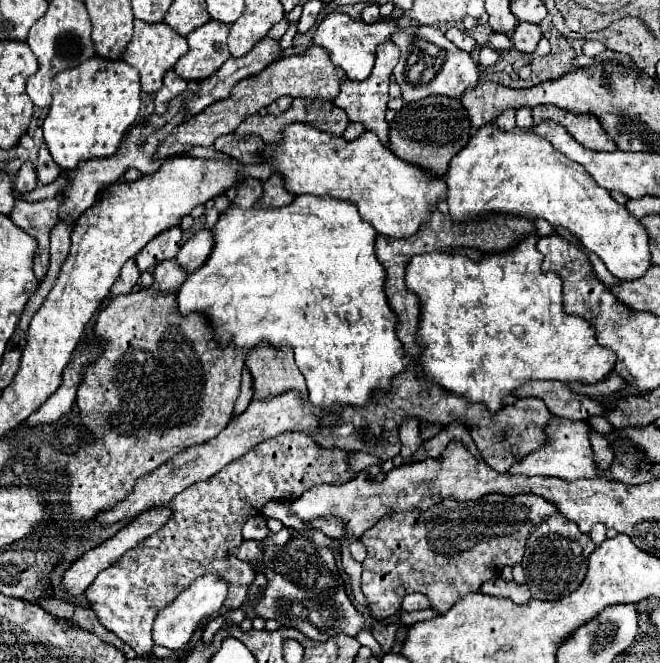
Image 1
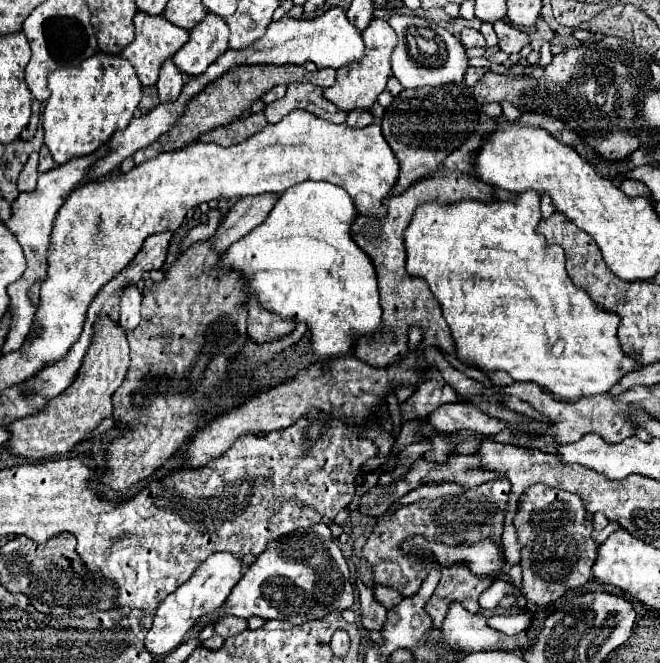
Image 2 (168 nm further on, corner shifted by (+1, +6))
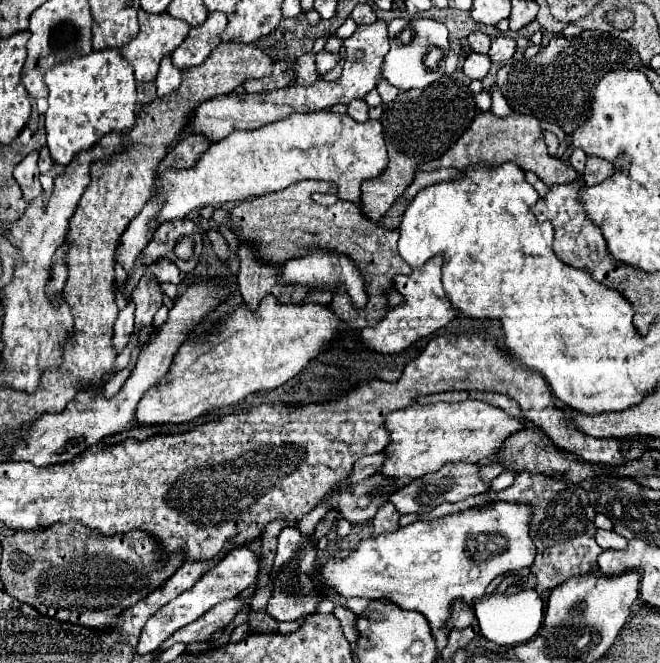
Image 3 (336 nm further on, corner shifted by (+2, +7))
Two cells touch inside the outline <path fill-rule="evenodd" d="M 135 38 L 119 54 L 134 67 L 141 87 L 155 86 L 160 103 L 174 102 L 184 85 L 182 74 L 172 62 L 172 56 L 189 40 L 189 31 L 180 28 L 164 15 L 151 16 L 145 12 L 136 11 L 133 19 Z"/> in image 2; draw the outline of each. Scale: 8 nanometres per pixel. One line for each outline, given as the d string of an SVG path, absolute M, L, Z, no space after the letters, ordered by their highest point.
M136 11L133 19L135 38L119 54L121 58L129 61L134 67L141 87L155 86L159 77L160 67L169 60L188 42L189 31L180 28L164 15L151 16L145 12Z
M172 59L165 60L160 67L160 73L156 82L157 95L160 103L174 102L184 85L183 73L176 68Z

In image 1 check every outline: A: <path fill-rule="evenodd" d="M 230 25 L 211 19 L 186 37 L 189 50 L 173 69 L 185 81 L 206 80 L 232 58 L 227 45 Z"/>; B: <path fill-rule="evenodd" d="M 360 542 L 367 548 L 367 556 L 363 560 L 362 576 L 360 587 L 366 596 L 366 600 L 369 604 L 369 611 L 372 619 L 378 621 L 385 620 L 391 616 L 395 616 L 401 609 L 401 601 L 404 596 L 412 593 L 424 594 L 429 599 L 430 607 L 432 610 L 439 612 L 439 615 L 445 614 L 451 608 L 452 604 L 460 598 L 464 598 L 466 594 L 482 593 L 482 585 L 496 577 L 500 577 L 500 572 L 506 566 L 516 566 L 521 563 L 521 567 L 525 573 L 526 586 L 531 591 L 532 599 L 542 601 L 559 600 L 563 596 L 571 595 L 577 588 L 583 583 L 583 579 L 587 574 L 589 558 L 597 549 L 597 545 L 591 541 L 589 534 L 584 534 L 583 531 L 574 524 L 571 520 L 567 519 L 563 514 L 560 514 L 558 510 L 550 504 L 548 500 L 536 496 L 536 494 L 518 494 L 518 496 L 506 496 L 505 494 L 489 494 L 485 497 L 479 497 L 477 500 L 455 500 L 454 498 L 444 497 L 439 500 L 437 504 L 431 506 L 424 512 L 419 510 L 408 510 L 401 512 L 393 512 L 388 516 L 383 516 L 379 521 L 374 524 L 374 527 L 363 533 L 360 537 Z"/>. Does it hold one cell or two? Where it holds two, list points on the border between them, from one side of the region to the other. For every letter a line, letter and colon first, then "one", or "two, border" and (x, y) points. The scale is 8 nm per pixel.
A: one
B: two, border (557, 512), (547, 515), (528, 533), (521, 562)

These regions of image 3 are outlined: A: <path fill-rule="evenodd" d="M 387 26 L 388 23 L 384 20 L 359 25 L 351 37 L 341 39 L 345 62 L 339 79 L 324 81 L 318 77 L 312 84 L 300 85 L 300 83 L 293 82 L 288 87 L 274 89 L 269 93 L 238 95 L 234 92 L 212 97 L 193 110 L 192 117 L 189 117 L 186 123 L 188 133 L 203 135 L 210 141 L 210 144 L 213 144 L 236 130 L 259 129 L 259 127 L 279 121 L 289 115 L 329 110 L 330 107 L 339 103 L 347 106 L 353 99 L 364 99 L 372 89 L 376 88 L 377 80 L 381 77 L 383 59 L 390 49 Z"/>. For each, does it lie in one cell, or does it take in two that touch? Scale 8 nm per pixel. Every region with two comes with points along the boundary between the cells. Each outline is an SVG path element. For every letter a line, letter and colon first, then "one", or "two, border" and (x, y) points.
A: one

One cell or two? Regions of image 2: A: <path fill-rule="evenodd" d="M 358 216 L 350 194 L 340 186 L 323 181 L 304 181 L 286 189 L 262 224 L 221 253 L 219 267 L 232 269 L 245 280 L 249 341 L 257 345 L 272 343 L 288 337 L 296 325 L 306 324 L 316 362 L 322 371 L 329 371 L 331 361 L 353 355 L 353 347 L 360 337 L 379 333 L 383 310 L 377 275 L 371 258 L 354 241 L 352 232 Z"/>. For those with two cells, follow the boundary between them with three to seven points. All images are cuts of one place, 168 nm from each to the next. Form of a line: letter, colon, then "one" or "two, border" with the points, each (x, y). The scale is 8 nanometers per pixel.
A: two, border (246, 304), (254, 297), (269, 313), (291, 320), (295, 325)

